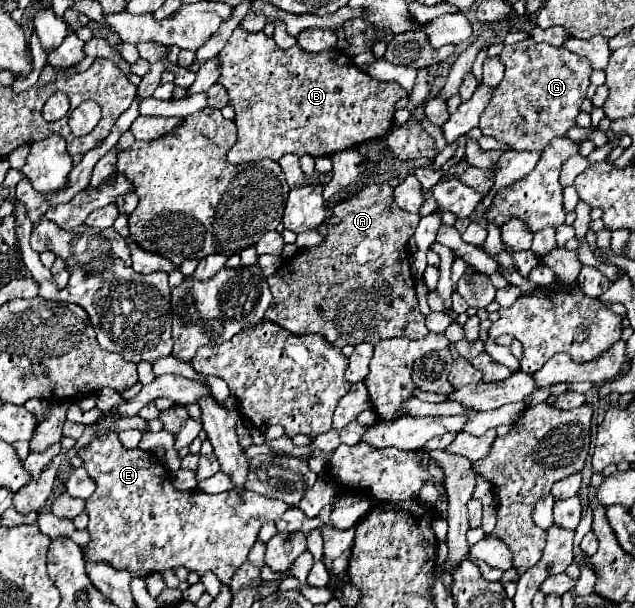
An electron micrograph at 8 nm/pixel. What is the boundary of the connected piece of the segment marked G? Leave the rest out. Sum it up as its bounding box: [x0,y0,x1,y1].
[479,38,593,152]

